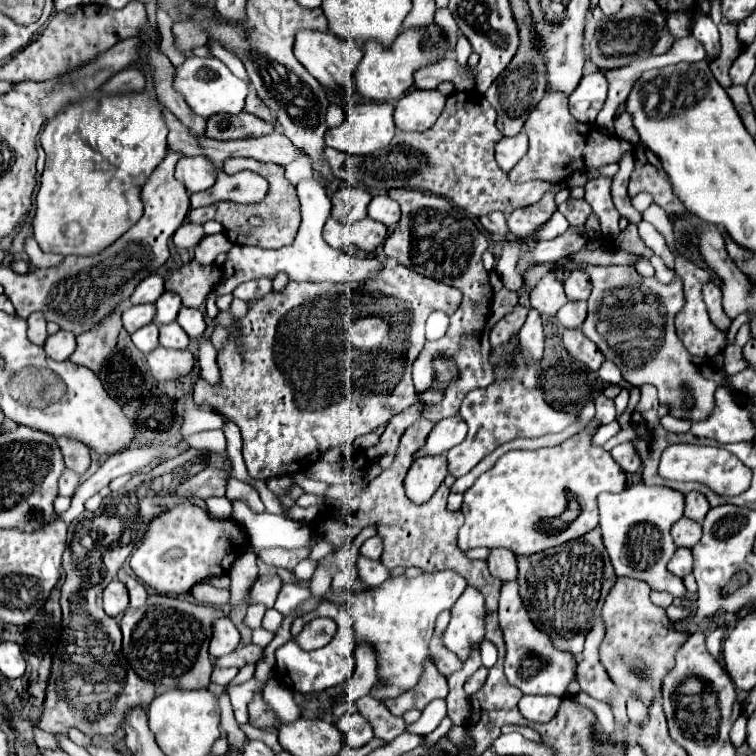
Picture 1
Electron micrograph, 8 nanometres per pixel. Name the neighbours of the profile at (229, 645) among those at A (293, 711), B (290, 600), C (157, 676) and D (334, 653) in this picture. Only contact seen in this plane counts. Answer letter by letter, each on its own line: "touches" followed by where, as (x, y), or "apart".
A: apart
B: apart
C: touches (211, 635)
D: apart

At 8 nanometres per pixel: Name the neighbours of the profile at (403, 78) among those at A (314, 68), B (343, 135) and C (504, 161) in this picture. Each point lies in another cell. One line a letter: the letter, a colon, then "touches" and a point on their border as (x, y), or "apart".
A: touches (360, 59)
B: touches (383, 101)
C: apart

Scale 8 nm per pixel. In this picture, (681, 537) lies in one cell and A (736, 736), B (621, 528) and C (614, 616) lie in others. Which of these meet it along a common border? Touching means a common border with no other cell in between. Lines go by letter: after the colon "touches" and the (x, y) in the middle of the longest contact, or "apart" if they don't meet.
A: apart
B: touches (670, 532)
C: apart

